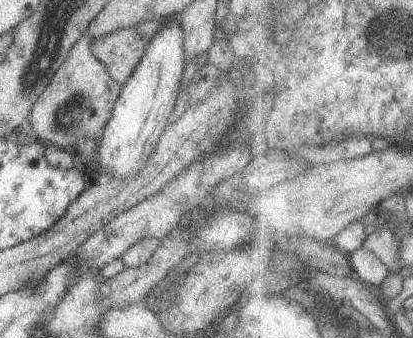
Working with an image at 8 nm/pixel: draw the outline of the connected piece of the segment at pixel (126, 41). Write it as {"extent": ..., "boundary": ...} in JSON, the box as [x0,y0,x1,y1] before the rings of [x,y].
{"extent":[92,20,165,85],"boundary":[[[165,20],[145,21],[96,38],[92,41],[93,56],[104,64],[113,80],[124,85],[145,54],[151,38],[161,30],[161,24],[165,24]]]}

